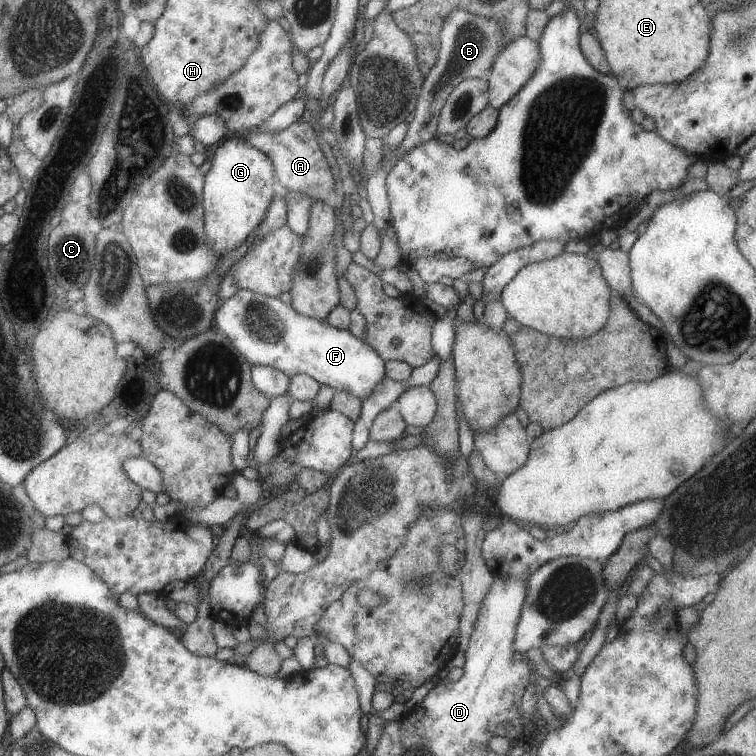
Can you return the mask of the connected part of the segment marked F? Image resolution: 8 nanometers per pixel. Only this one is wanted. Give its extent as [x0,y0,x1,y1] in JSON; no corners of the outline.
[213,289,385,401]

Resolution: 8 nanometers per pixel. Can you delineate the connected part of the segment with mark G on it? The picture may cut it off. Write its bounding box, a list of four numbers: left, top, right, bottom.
[202,135,275,260]

